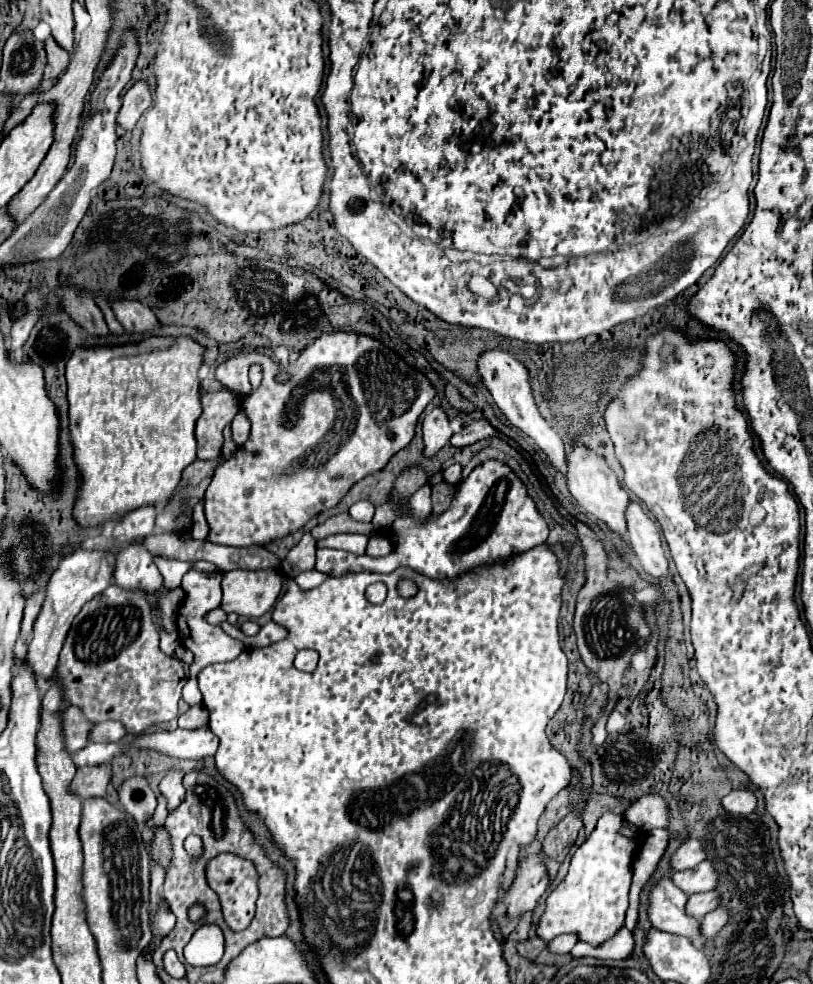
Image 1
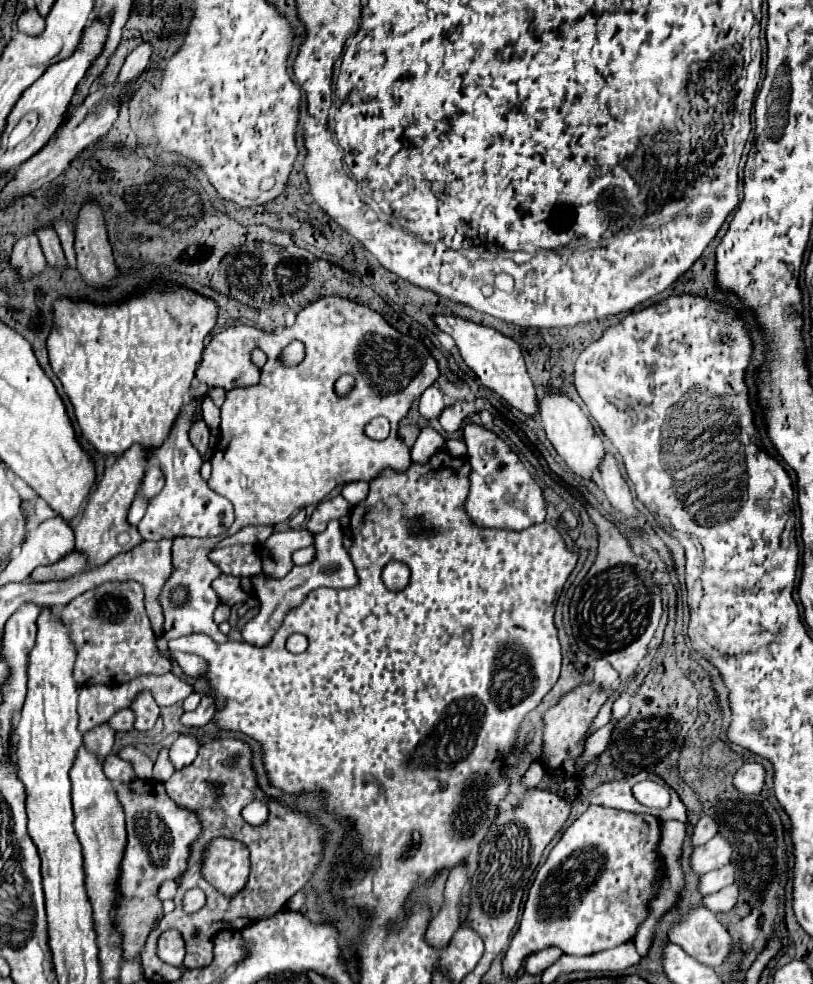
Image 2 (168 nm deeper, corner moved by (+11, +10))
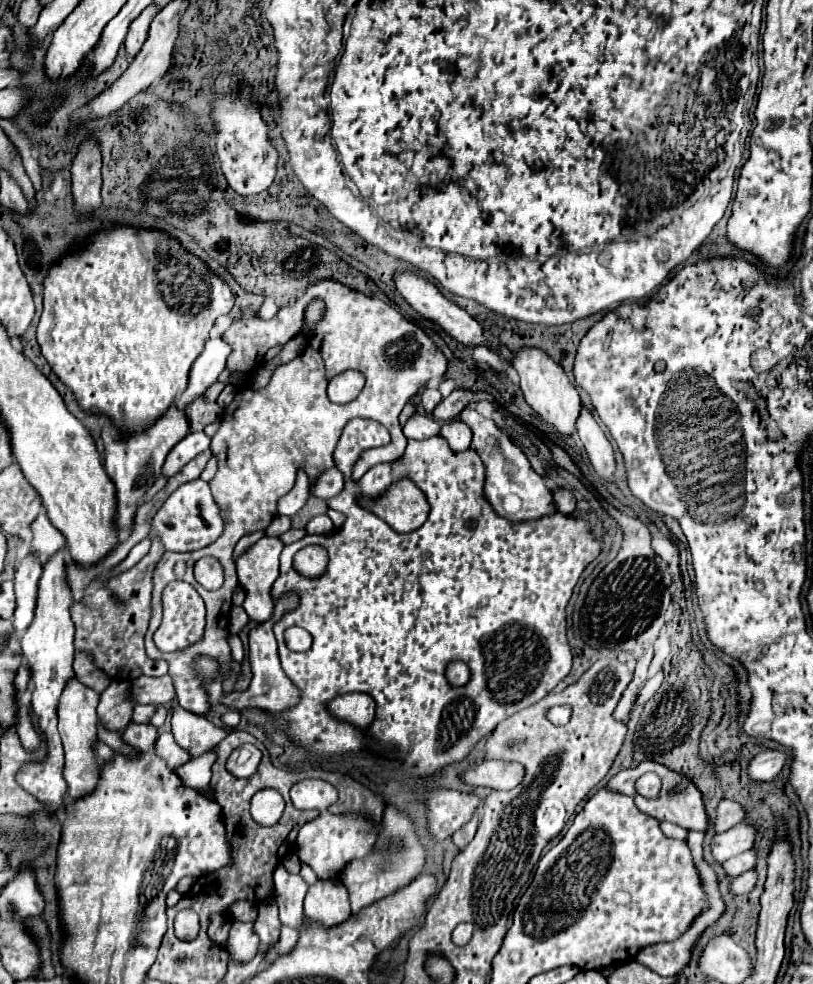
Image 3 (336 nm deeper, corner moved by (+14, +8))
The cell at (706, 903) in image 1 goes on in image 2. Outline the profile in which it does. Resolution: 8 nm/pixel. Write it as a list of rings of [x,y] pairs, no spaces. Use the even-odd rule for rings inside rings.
[[[732,864],[720,868],[720,870],[714,870],[714,872],[708,872],[700,878],[698,882],[698,890],[702,896],[708,896],[708,894],[714,894],[726,886],[730,886],[734,882],[734,874],[736,870],[732,868]]]

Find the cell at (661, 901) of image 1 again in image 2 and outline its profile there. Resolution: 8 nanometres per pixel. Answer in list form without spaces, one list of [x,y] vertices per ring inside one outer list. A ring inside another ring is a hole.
[[[694,906],[670,930],[670,942],[680,944],[690,956],[708,966],[720,966],[732,954],[732,938],[704,906]]]

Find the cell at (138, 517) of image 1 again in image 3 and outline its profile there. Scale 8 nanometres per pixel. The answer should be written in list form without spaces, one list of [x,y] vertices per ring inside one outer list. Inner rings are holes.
[[[189,432],[169,454],[167,462],[163,464],[163,476],[171,478],[177,474],[189,460],[193,460],[197,454],[205,452],[209,448],[211,440],[205,436],[205,432]]]

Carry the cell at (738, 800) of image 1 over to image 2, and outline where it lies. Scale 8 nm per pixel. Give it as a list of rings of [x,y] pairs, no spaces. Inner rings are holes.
[[[744,764],[734,774],[732,784],[738,792],[744,792],[746,796],[748,794],[758,794],[762,784],[764,784],[764,768],[760,764]]]

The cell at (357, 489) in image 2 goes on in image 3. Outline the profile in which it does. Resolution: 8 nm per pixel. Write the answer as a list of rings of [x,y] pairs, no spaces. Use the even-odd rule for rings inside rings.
[[[329,468],[327,472],[323,472],[315,484],[309,486],[309,494],[317,496],[317,498],[333,498],[343,490],[343,474],[337,468]]]

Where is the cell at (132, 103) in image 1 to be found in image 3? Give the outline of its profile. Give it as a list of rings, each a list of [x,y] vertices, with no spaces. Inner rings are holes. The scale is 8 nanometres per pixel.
[[[151,2],[151,4],[129,24],[129,32],[127,32],[125,42],[123,42],[129,56],[135,56],[135,54],[141,50],[141,46],[143,46],[143,42],[145,42],[145,38],[147,38],[149,22],[153,20],[153,16],[155,16],[157,12],[159,12],[159,8],[155,6],[155,2]]]

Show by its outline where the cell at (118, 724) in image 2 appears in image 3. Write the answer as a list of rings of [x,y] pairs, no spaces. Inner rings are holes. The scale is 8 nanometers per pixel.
[[[137,704],[133,712],[133,722],[149,722],[155,712],[157,712],[155,704]]]

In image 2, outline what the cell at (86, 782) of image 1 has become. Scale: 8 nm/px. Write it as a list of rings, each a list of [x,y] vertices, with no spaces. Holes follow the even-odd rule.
[[[100,724],[100,726],[92,728],[88,734],[84,734],[82,742],[84,742],[84,746],[86,746],[90,752],[94,752],[94,754],[100,758],[100,762],[104,762],[106,756],[110,754],[110,750],[112,750],[114,734],[110,732],[108,724]]]

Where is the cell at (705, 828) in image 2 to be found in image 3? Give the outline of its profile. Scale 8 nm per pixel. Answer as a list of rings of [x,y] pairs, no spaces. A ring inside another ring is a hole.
[[[721,800],[721,804],[717,806],[717,818],[715,818],[715,830],[717,832],[725,832],[731,826],[739,824],[745,818],[745,810],[739,802],[735,800]]]

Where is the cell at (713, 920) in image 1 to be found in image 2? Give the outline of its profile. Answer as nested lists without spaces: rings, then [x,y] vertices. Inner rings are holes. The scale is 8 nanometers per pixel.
[[[730,884],[728,888],[724,888],[724,890],[716,892],[716,894],[704,896],[702,902],[704,902],[704,906],[708,910],[712,910],[714,914],[718,914],[718,912],[732,910],[734,904],[736,904],[736,896],[738,896],[738,888],[736,888],[736,884]]]

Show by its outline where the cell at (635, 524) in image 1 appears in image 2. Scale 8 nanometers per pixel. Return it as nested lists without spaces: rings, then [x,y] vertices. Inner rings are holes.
[[[606,452],[604,456],[604,464],[602,466],[602,490],[608,498],[608,502],[612,504],[612,508],[616,512],[620,512],[624,518],[638,518],[638,510],[634,506],[632,500],[632,492],[626,484],[626,480],[620,476],[620,470],[616,466],[616,460],[610,452]]]

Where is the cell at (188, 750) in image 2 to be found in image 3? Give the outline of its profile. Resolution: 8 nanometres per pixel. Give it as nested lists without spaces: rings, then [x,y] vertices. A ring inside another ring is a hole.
[[[181,706],[173,708],[173,734],[177,738],[179,746],[185,746],[189,754],[201,756],[203,752],[217,746],[229,732],[225,728],[215,726],[203,716],[197,716]]]

